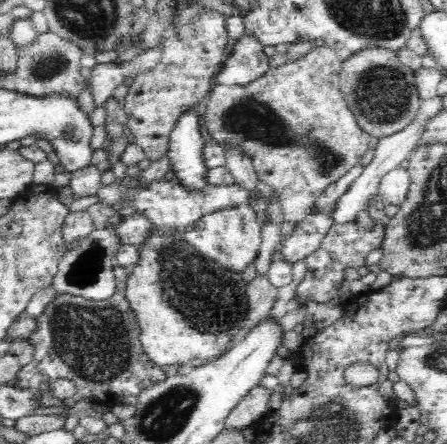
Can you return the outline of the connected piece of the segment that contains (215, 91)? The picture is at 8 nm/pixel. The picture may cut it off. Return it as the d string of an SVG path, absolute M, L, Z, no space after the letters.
M313 46L311 51L304 55L301 59L291 60L281 67L270 67L270 69L261 78L255 79L247 86L227 87L226 85L213 85L211 91L207 95L207 101L205 102L206 110L203 111L205 116L205 129L207 133L211 135L211 139L221 150L227 152L228 150L237 150L239 153L246 155L251 159L254 165L254 170L257 172L258 178L271 185L274 189L274 194L278 196L281 203L281 209L283 213L283 222L299 223L302 219L305 219L312 213L315 200L323 193L326 187L334 184L338 179L341 179L343 175L349 173L353 167L357 167L361 164L363 155L369 151L369 141L371 141L371 134L363 131L363 128L359 127L358 119L355 114L348 107L342 91L340 90L340 72L342 69L341 58L330 47Z

